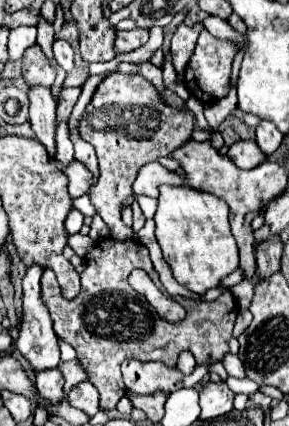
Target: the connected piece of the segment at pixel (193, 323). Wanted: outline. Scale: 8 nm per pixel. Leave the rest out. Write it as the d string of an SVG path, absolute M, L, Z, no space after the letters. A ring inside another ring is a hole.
M104 238L90 248L84 260L86 268L80 274L82 286L76 298L62 298L54 272L46 268L42 274L42 302L52 316L56 336L76 350L76 358L88 374L88 380L94 382L100 394L100 410L114 410L118 400L126 396L126 386L120 372L126 358L140 362L160 360L172 368L184 350L190 350L200 366L222 362L222 358L228 354L228 340L232 338L238 312L232 294L224 294L214 302L196 302L176 296L176 300L186 308L186 318L180 322L166 322L128 284L128 276L134 268L142 268L152 276L152 280L158 280L148 248L142 242L136 238L124 242Z

